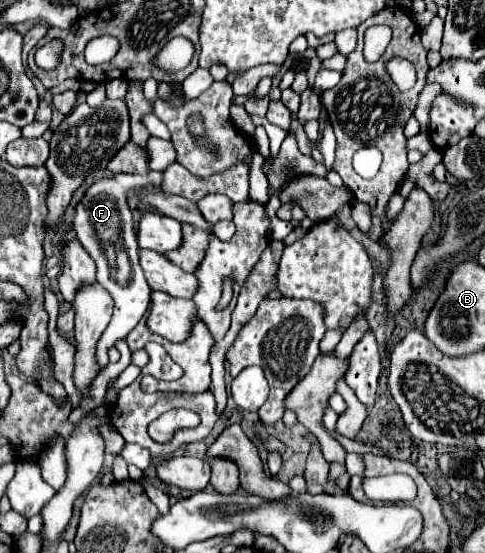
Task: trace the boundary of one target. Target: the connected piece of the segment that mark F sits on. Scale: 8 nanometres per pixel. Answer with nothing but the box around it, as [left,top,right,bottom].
[72,171,160,369]

